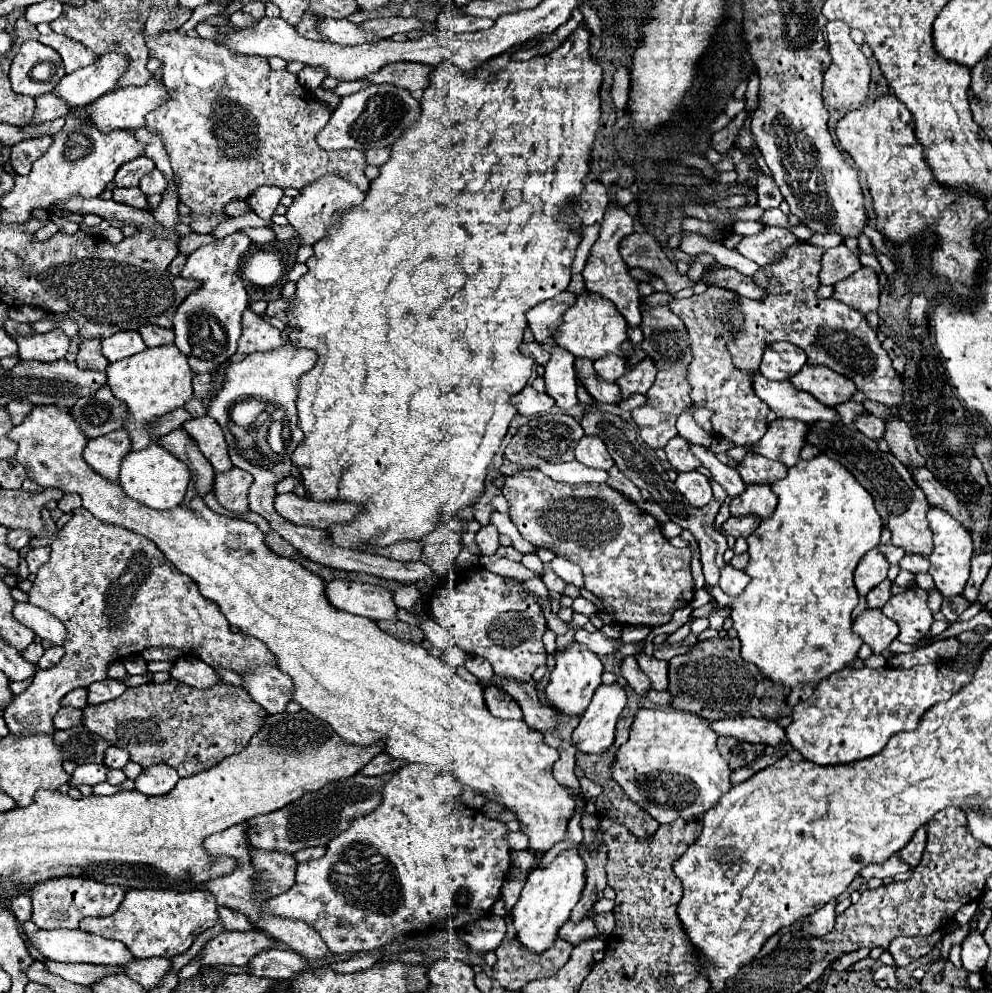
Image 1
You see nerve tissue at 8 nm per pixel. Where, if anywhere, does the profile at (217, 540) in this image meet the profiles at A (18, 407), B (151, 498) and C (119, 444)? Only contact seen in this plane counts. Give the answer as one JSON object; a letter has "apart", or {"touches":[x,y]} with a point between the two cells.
{"A":{"touches":[25,417]},"B":{"touches":[143,503]},"C":{"touches":[92,468]}}

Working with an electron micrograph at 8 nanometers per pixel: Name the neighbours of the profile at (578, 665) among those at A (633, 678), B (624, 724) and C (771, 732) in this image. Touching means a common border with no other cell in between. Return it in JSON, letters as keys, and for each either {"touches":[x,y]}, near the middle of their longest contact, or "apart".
{"A":"apart","B":"apart","C":"apart"}

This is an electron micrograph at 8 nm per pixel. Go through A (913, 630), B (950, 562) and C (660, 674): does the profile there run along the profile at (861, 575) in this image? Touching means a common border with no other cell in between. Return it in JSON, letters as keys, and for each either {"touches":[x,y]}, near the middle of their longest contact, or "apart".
{"A":"apart","B":"apart","C":"apart"}

